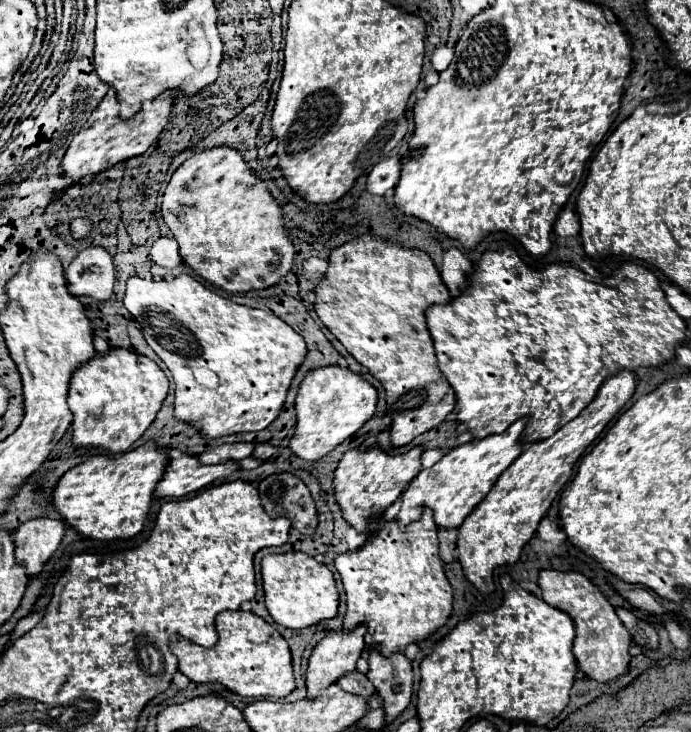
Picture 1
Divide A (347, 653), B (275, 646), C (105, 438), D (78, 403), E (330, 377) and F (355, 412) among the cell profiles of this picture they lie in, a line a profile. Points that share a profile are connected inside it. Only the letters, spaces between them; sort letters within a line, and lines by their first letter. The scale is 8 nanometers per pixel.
A
B
C D
E F

